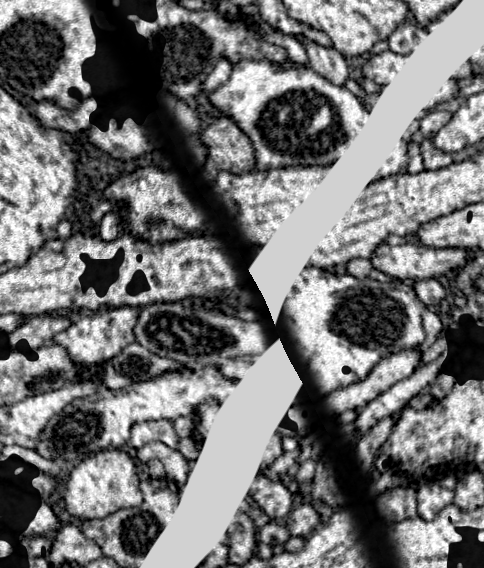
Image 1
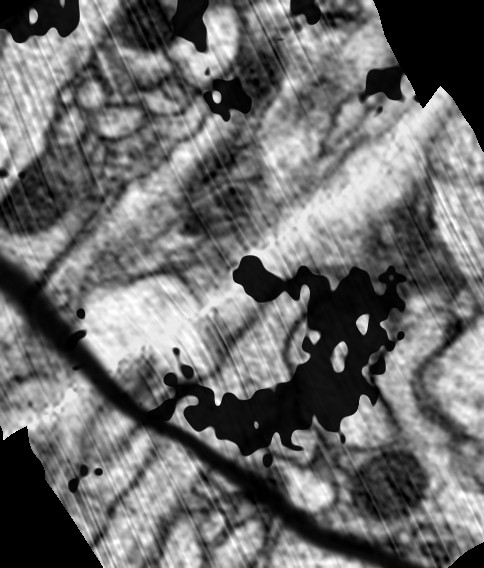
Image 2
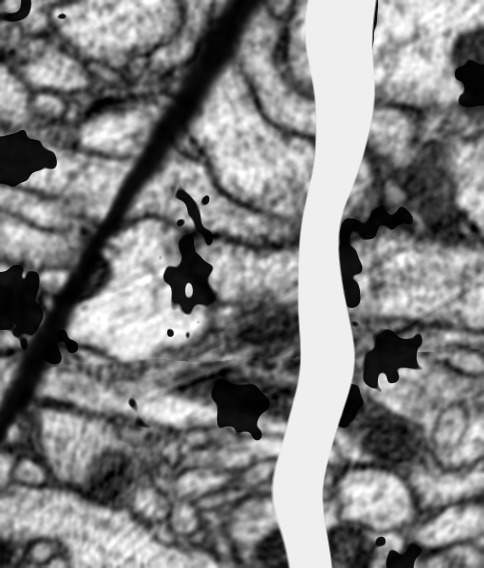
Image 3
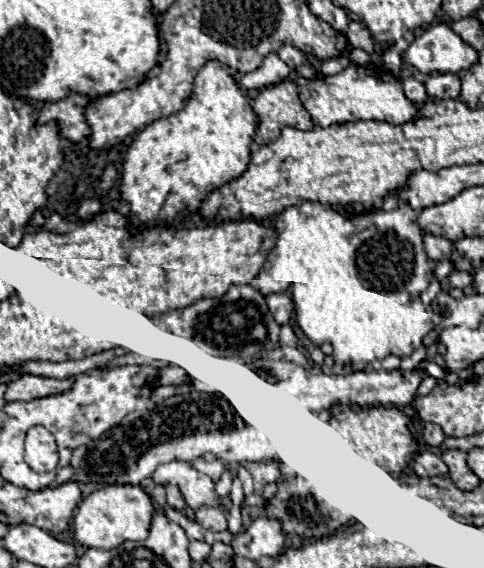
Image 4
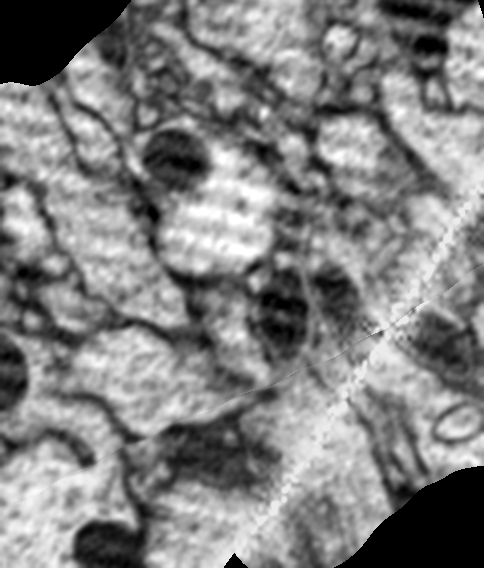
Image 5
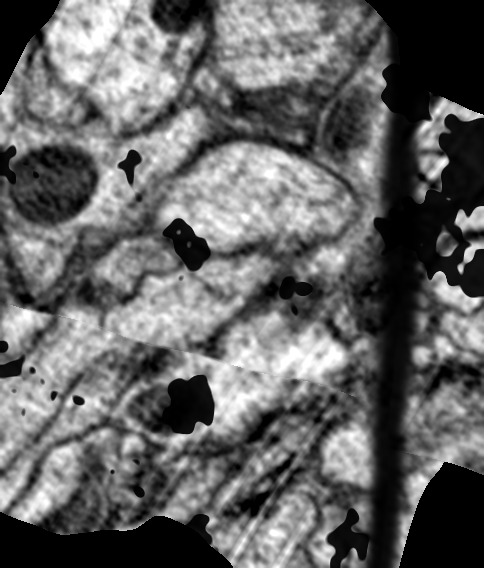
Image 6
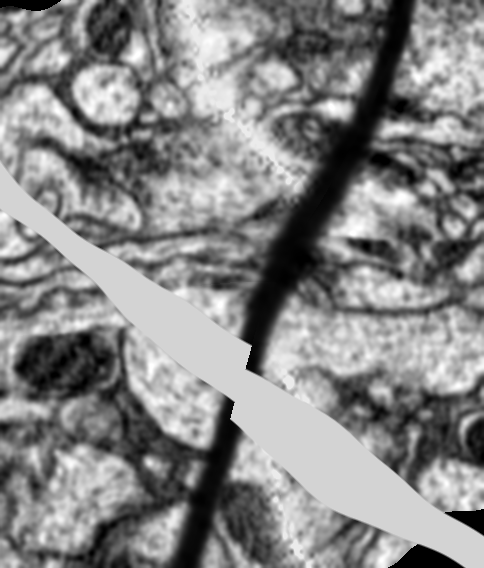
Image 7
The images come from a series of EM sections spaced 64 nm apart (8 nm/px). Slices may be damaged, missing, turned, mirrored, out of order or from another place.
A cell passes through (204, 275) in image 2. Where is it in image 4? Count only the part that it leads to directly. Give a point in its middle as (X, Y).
(282, 307)

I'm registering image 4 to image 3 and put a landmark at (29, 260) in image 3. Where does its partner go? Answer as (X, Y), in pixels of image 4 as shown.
(457, 231)

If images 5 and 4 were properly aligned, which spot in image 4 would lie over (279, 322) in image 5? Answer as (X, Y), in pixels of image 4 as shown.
(232, 319)

